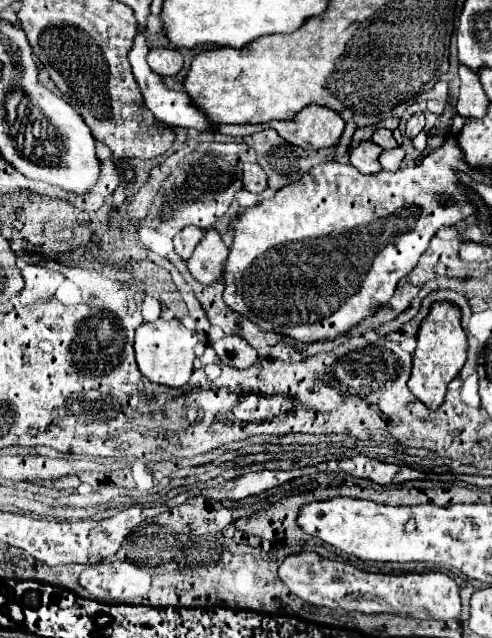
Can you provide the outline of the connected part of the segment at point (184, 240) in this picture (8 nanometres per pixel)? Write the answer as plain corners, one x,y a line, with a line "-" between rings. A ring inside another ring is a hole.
185,226
175,238
175,252
183,258
183,260
189,260
191,254
193,254
193,248
203,240
203,230
197,228
197,226

